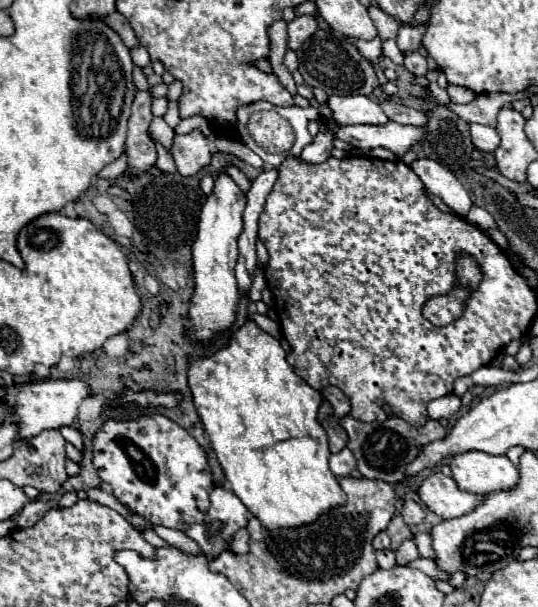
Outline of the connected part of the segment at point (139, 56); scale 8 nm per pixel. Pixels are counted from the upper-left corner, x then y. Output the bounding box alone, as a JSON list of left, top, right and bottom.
[130,46,150,68]

